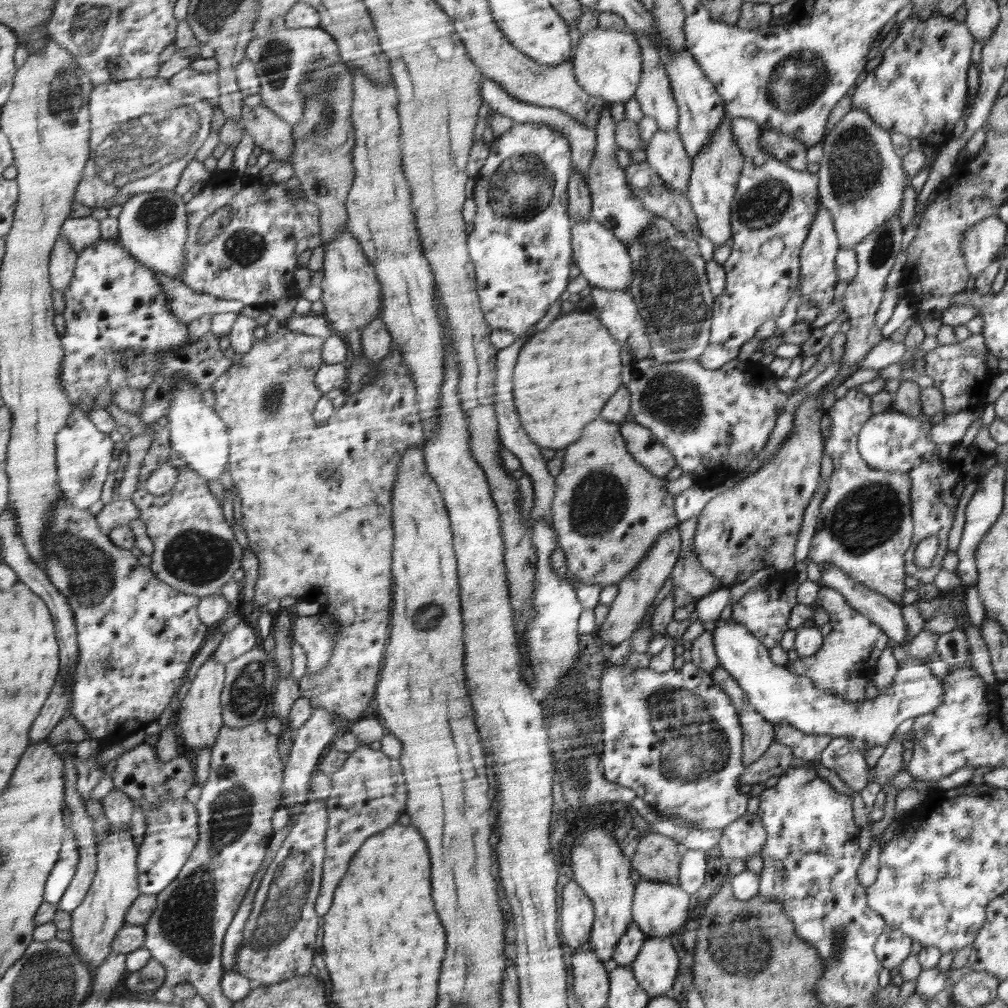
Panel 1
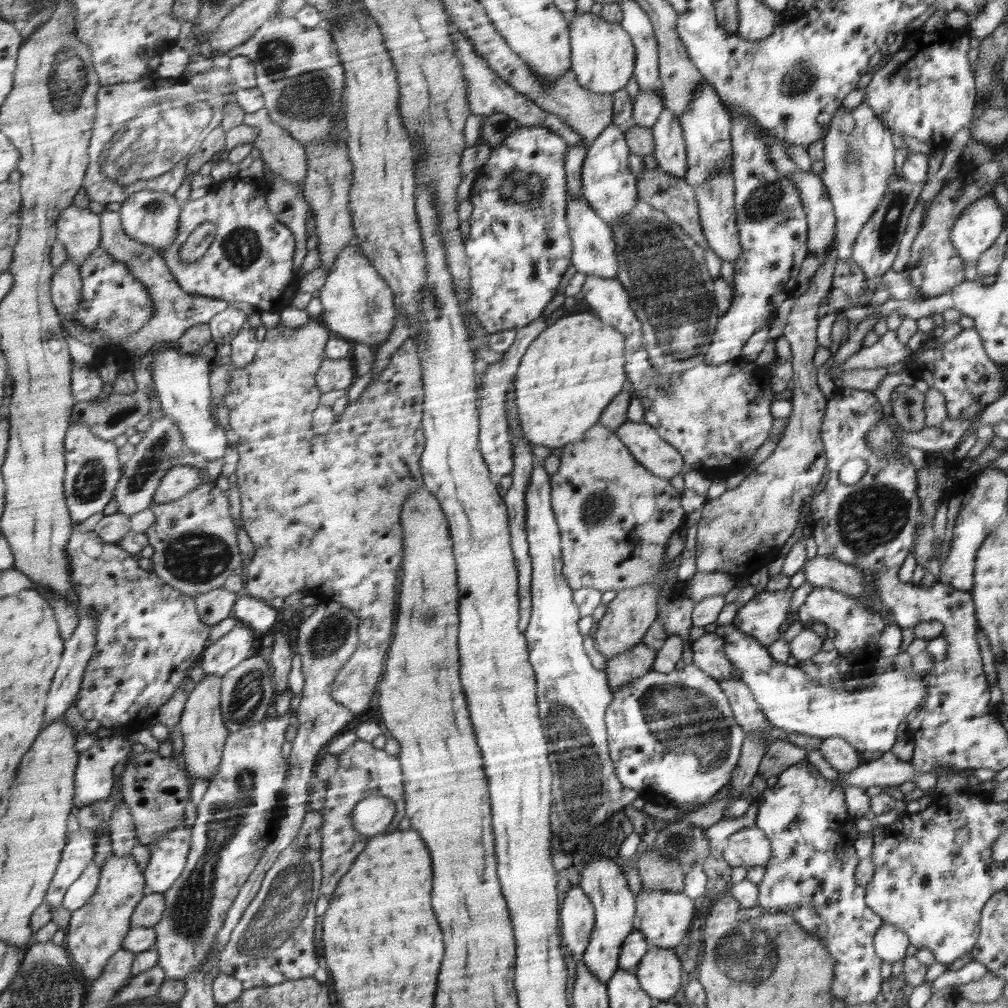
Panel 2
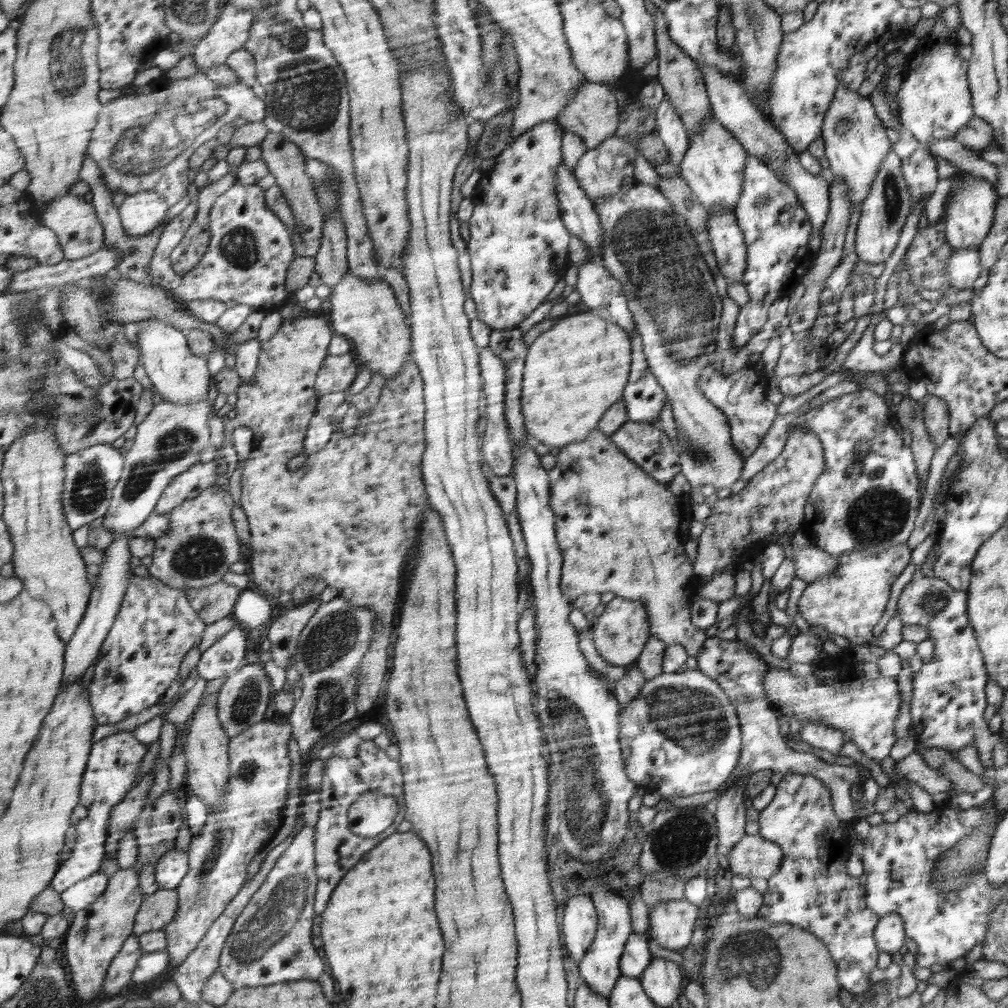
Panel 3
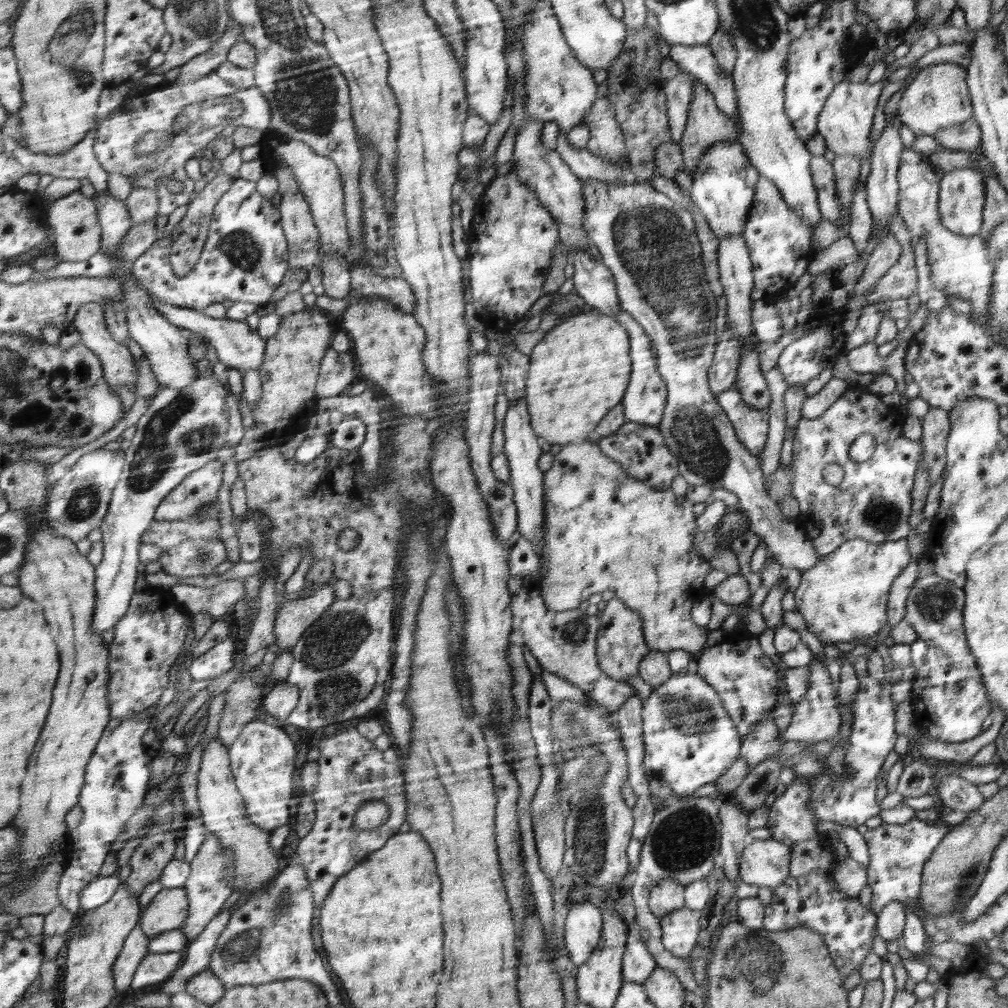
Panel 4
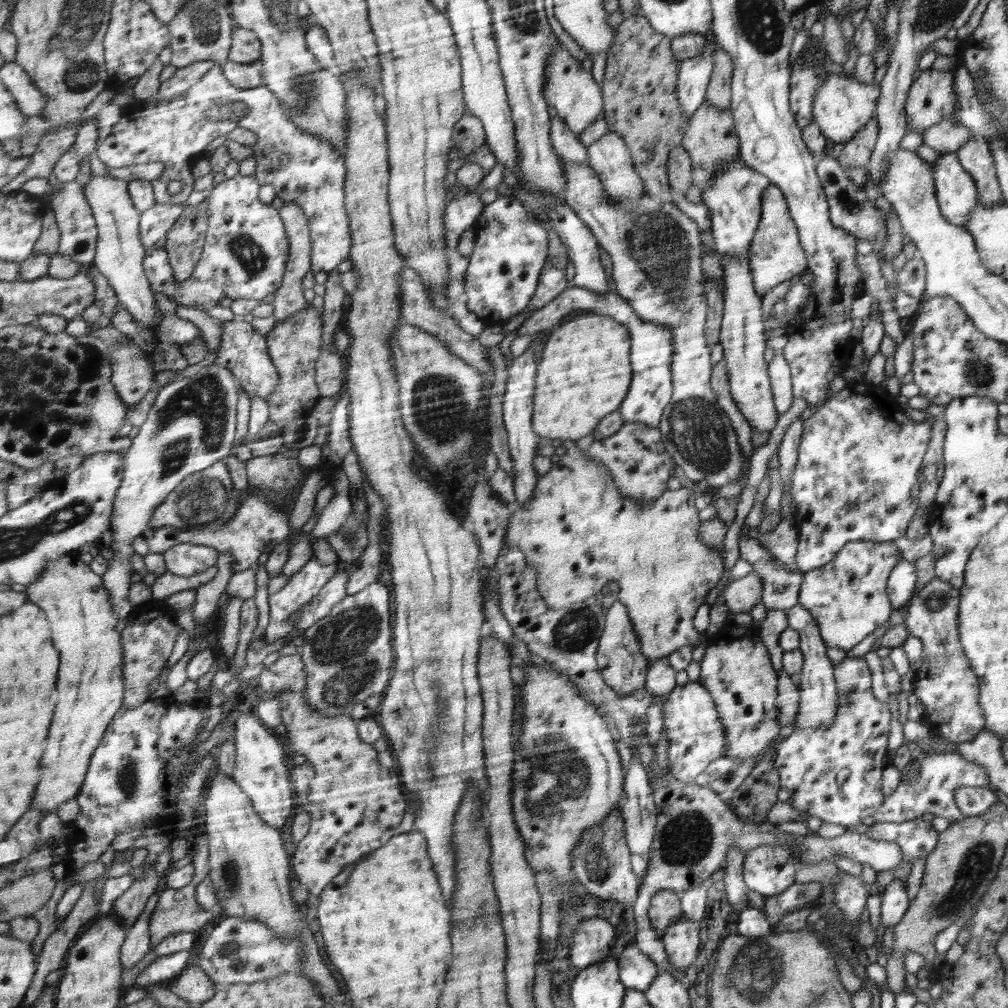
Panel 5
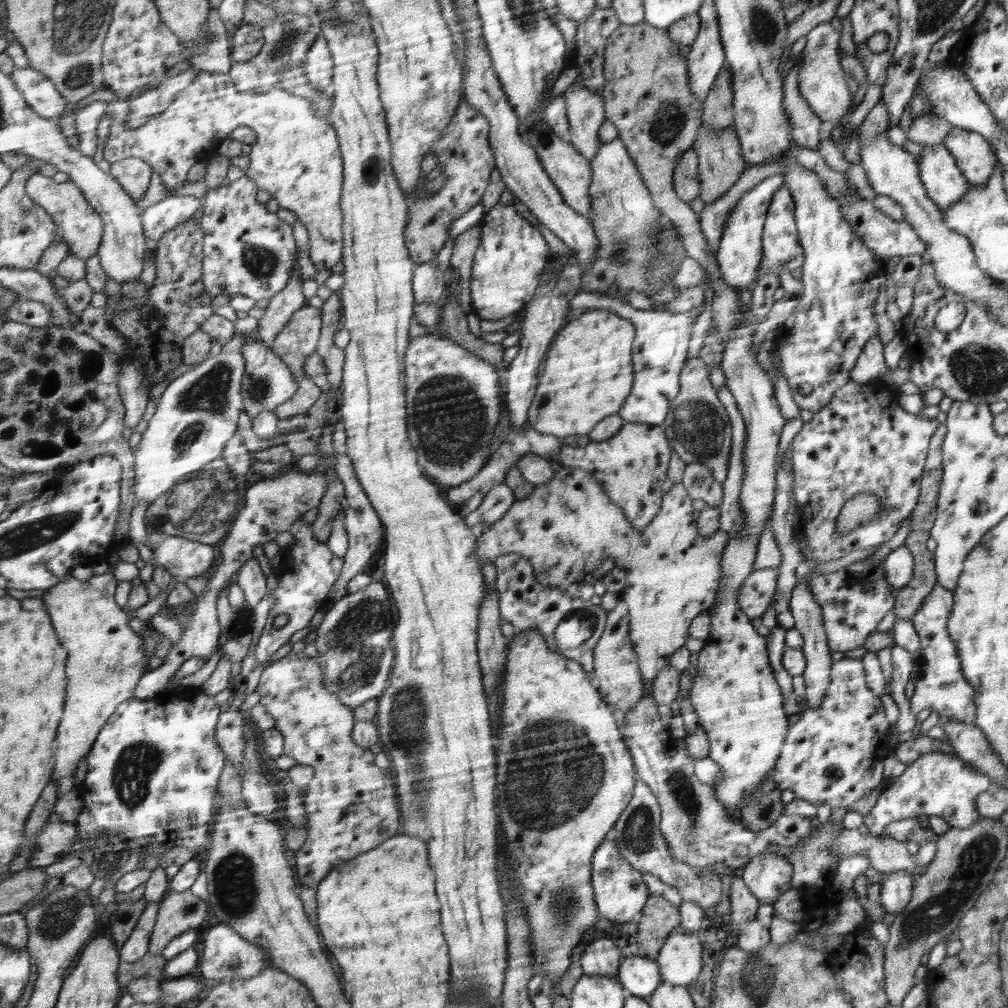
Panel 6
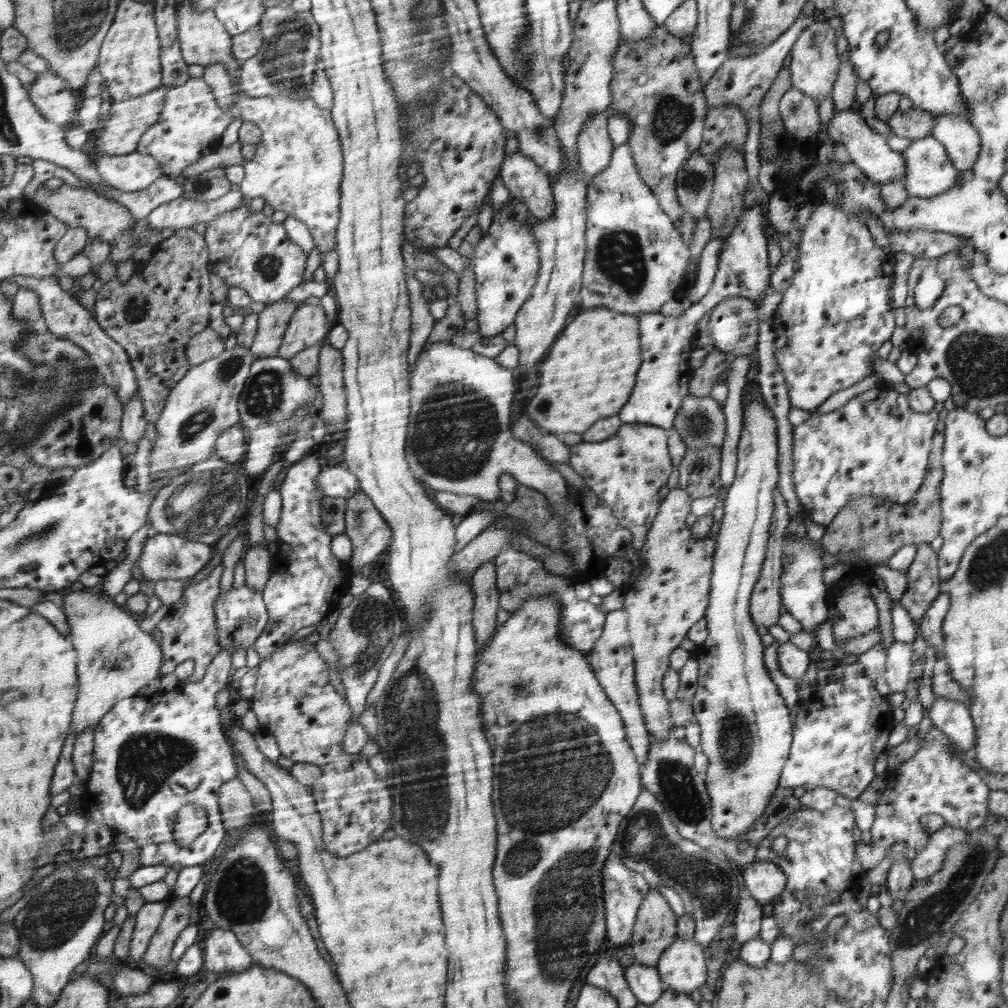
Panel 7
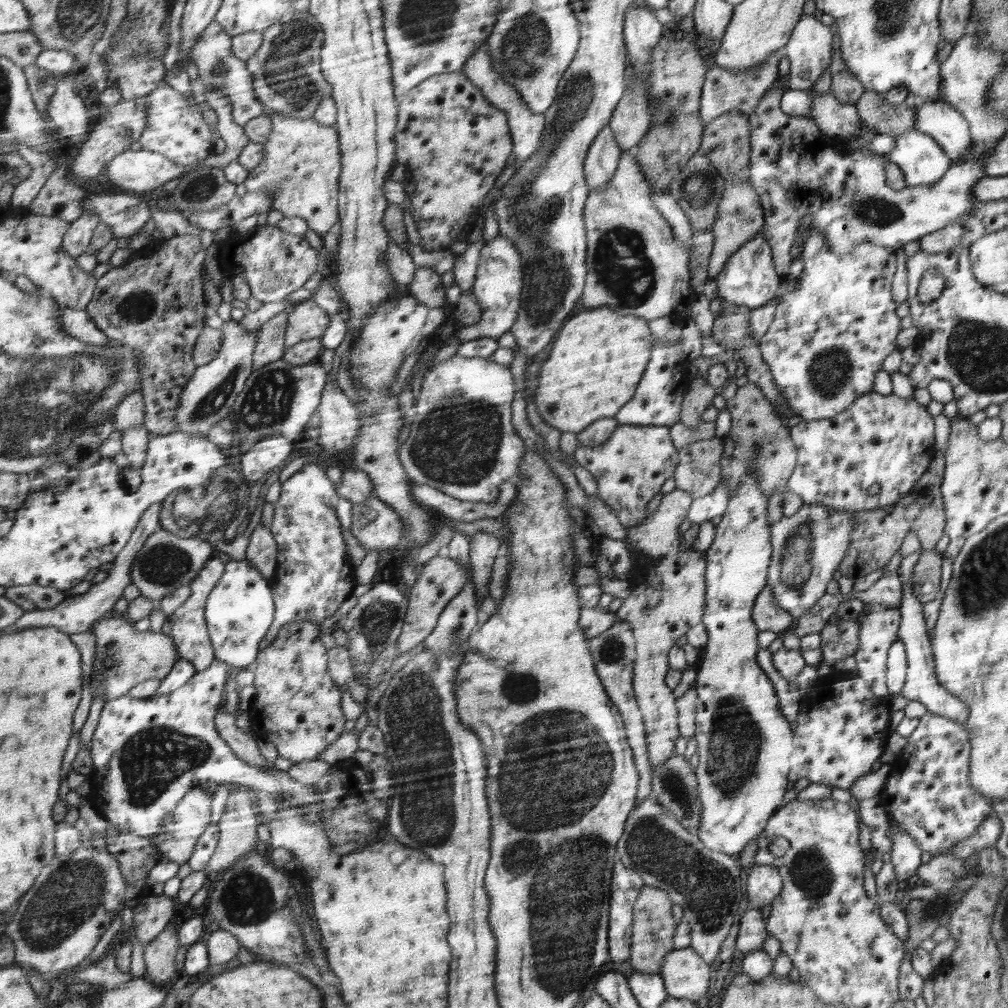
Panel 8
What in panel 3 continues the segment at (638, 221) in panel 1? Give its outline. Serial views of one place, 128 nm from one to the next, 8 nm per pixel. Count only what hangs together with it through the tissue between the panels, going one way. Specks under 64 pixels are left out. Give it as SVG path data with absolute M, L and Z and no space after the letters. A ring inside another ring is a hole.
M615 134L600 146L584 152L572 171L589 198L594 200L598 197L628 191L636 184L631 165L634 164L637 155L637 150L632 144Z

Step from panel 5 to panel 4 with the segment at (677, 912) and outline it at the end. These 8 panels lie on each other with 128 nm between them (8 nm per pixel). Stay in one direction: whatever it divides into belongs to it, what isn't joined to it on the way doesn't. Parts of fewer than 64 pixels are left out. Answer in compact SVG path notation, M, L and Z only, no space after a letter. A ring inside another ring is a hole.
M664 878L650 891L649 908L656 918L664 918L672 911L685 906L685 886L676 880Z

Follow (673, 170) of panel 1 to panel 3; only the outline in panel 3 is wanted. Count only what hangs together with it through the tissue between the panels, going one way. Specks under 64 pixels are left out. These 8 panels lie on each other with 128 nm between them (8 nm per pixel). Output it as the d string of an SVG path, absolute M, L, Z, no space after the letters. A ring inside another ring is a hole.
M668 95L662 99L657 112L658 120L662 120L662 124L658 124L656 134L669 148L669 160L667 162L681 166L685 152L689 150L689 132L681 120L680 114L677 113L677 109L668 100Z

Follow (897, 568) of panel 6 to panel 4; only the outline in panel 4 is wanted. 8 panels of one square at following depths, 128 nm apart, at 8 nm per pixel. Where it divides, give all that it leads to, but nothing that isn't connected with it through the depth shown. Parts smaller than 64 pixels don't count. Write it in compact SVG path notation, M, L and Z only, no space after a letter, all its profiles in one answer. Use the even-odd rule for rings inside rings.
M912 559L892 581L887 603L887 624L891 627L903 620L907 599L915 580L918 580L918 563Z

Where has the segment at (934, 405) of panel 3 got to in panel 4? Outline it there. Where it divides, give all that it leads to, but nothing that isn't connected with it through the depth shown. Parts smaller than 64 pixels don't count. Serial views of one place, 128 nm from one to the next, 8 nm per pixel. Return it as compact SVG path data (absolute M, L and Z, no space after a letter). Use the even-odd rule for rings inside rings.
M930 407L923 417L922 428L923 466L930 485L934 485L945 470L945 448L951 429L949 412Z

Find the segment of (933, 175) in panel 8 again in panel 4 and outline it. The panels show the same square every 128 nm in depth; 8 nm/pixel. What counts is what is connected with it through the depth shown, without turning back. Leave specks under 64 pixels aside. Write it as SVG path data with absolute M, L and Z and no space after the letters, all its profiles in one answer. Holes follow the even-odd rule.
M966 167L943 173L940 190L942 224L958 235L978 234L984 226L986 194L985 177L974 168Z

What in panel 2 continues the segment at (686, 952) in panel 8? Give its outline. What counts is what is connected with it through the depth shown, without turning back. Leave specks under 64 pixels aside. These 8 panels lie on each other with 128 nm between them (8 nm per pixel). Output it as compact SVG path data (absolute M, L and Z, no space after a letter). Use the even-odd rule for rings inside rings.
M640 890L637 898L639 931L644 934L649 949L659 947L674 950L690 930L694 918L694 902L684 892L666 892L664 890Z

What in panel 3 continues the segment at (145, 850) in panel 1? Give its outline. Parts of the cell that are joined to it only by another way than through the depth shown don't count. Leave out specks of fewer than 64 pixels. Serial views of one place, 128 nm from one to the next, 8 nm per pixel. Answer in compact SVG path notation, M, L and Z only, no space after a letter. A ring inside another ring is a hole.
M174 848L157 865L157 879L162 889L177 889L190 872L189 851Z

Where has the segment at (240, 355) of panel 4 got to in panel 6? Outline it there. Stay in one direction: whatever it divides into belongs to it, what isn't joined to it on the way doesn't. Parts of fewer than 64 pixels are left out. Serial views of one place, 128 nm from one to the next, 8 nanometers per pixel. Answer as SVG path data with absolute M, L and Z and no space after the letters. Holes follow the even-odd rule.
M252 334L246 336L241 354L248 361L245 366L246 372L242 396L244 397L244 410L251 419L258 416L260 412L276 411L277 407L280 407L297 394L298 383L292 369L270 346L262 344Z

